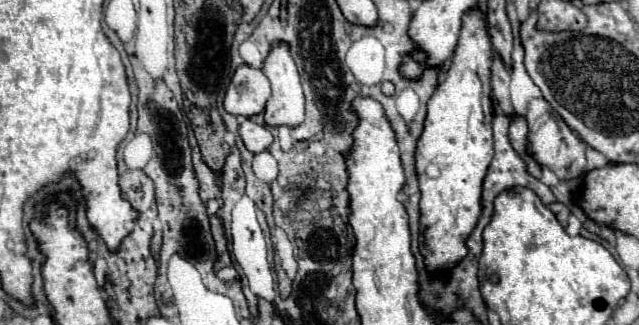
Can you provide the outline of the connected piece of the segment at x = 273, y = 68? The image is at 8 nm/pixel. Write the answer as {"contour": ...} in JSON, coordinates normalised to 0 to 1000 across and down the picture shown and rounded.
{"contour":[[[430,129],[412,197],[412,228],[424,252],[424,302],[415,326],[421,388],[465,388],[474,375],[477,302],[471,246],[449,129]]]}

